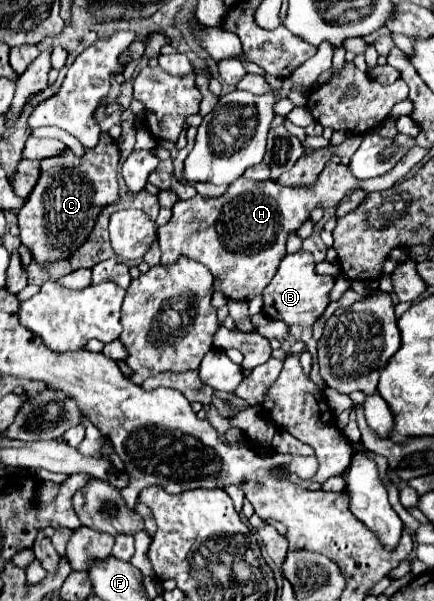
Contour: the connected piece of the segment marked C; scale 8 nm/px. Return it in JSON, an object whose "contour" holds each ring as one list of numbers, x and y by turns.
{"contour":[[107,133,101,135,95,149,85,151,83,159,77,159,71,151,67,151,63,159,43,159,39,183,17,213,21,243,33,253,41,267,67,259,87,241,97,213,107,205,117,203,117,167,119,147]]}

